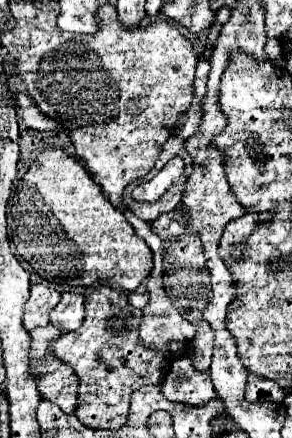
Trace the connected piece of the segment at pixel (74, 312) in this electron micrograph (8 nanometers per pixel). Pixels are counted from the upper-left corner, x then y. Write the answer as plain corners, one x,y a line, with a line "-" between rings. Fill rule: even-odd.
63,293
61,301
53,307
51,311
51,325
57,325
63,333
69,333
73,329
77,329
85,317
83,311
83,295
77,293

